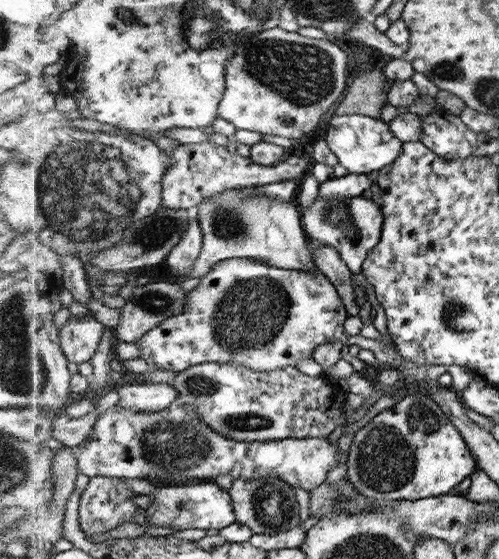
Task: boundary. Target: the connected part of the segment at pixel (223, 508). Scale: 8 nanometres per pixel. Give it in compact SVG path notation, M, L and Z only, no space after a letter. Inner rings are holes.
M204 480L191 485L157 484L154 504L147 508L149 525L177 529L218 529L228 528L238 521L236 506L230 490L225 490L215 480Z

